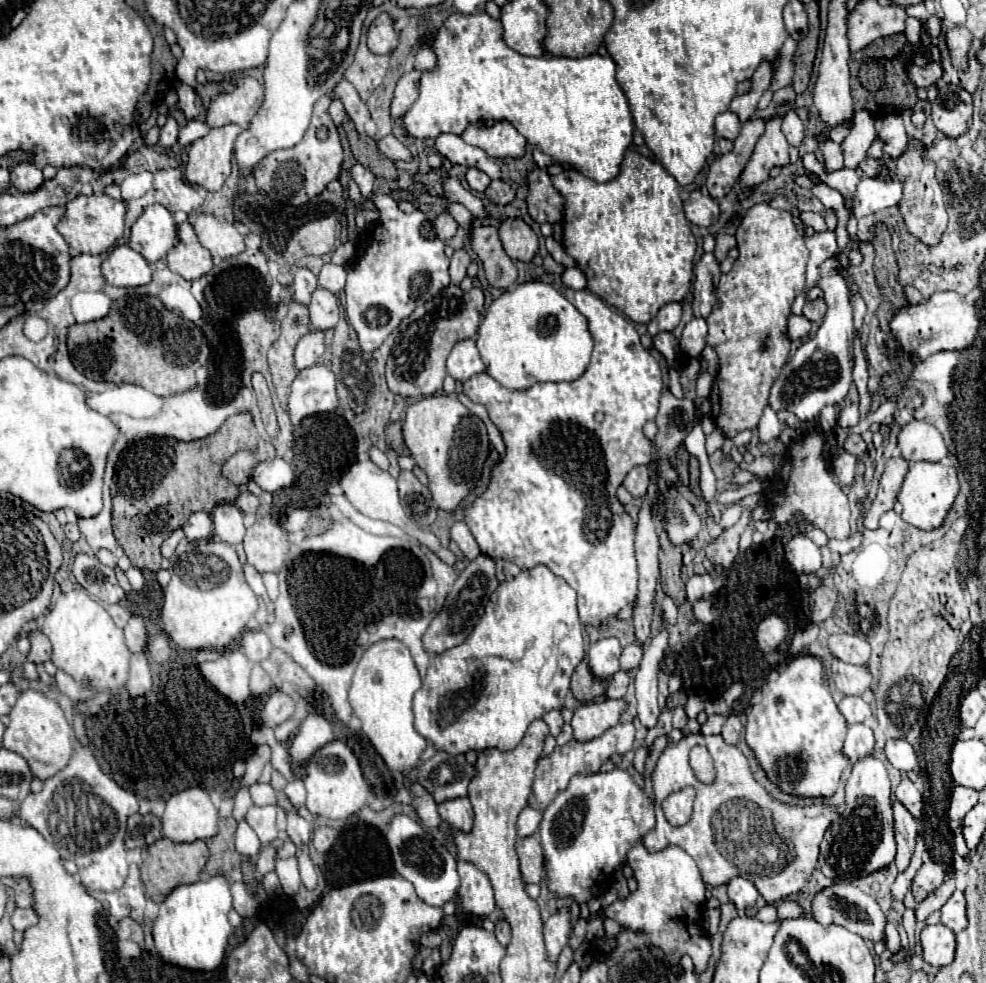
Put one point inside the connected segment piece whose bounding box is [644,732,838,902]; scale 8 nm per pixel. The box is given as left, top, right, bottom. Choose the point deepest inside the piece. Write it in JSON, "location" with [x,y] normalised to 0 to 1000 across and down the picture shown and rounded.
{"location":[746,843]}

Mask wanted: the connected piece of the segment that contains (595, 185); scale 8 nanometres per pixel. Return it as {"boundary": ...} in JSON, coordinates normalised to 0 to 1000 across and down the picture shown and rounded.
{"boundary":[[[635,155],[629,179],[619,185],[602,185],[586,173],[572,173],[560,181],[562,191],[574,201],[570,250],[592,277],[596,295],[627,313],[633,321],[647,330],[657,330],[667,315],[677,307],[692,307],[702,289],[702,271],[706,256],[706,242],[692,214],[688,185],[663,163],[647,155]]]}

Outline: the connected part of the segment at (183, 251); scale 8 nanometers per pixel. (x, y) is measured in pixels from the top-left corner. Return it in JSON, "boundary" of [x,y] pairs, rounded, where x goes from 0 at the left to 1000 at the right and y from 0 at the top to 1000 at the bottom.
{"boundary":[[[185,226],[181,232],[183,232],[183,246],[170,256],[168,262],[170,273],[183,279],[187,285],[201,285],[215,275],[215,260],[201,246],[193,226]]]}

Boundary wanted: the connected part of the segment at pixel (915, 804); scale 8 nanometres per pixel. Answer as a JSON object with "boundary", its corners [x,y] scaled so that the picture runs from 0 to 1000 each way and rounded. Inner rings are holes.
{"boundary":[[[915,791],[915,796],[911,798],[907,808],[909,808],[909,814],[913,814],[927,832],[935,830],[935,820],[937,820],[935,808],[933,808],[933,804],[927,800],[927,796],[923,791]]]}

